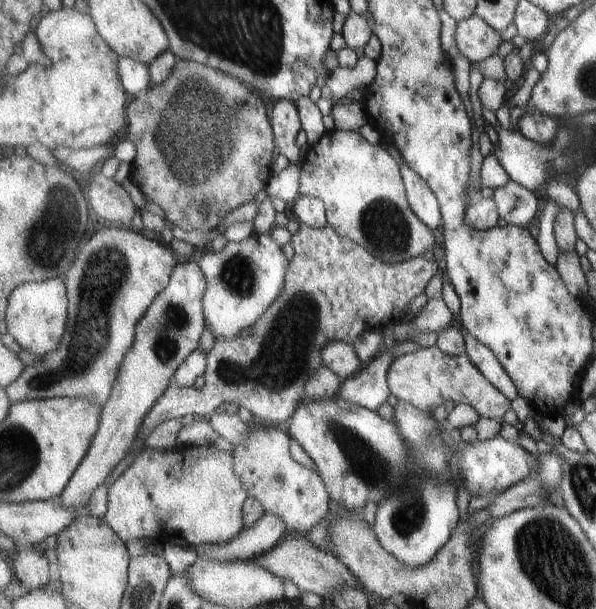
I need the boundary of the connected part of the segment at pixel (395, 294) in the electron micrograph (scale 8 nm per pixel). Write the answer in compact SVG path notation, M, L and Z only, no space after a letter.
M300 223L300 229L297 234L292 236L291 242L295 255L290 260L290 267L286 274L286 287L279 295L279 298L265 311L265 314L253 326L251 335L237 338L220 338L214 341L214 345L207 354L207 366L204 374L204 385L200 388L193 388L190 391L183 390L174 384L170 386L163 396L157 401L157 404L149 411L145 417L142 429L140 430L141 438L145 443L146 438L162 423L171 419L182 419L184 416L199 414L203 418L210 418L214 412L223 406L225 403L236 404L239 407L245 407L249 412L258 416L261 422L269 425L283 426L289 425L289 422L296 411L299 403L302 403L306 394L306 382L314 375L314 372L324 365L322 359L322 350L331 341L341 341L353 344L361 335L366 334L367 331L379 331L387 326L394 325L394 328L403 324L409 317L410 312L407 304L417 298L419 294L426 294L426 288L431 282L431 279L437 275L437 264L431 259L430 255L417 257L401 263L387 263L369 252L363 245L351 240L349 237L342 237L333 227L327 225L325 228L314 229L308 224Z

